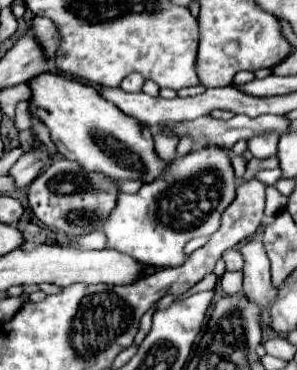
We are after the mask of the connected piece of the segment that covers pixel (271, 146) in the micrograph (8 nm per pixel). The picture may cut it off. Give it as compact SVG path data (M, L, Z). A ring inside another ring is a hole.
M263 132L259 136L253 136L248 144L253 157L266 159L277 154L279 136L275 132Z

